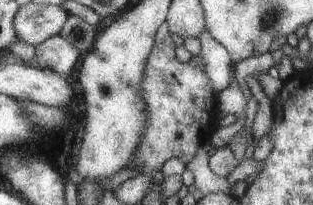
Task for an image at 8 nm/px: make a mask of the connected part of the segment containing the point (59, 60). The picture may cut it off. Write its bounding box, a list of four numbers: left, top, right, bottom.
[35,35,82,75]

